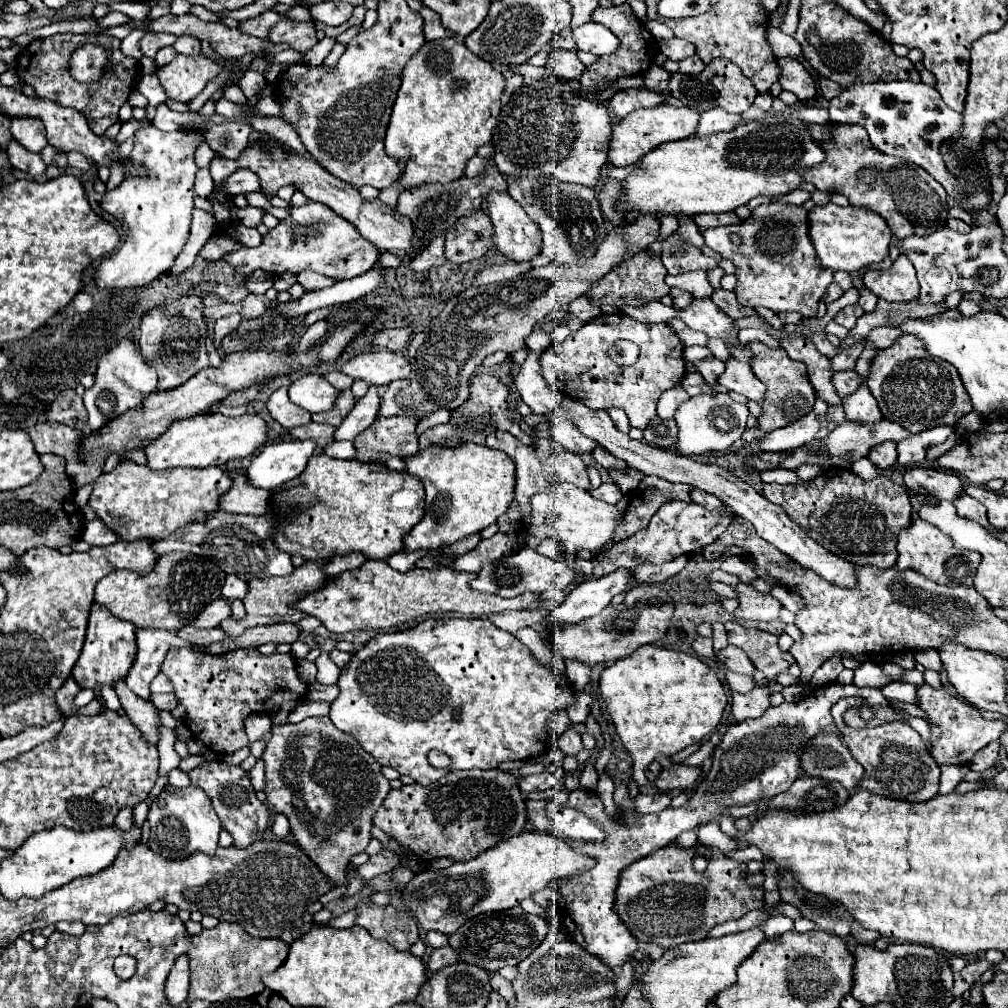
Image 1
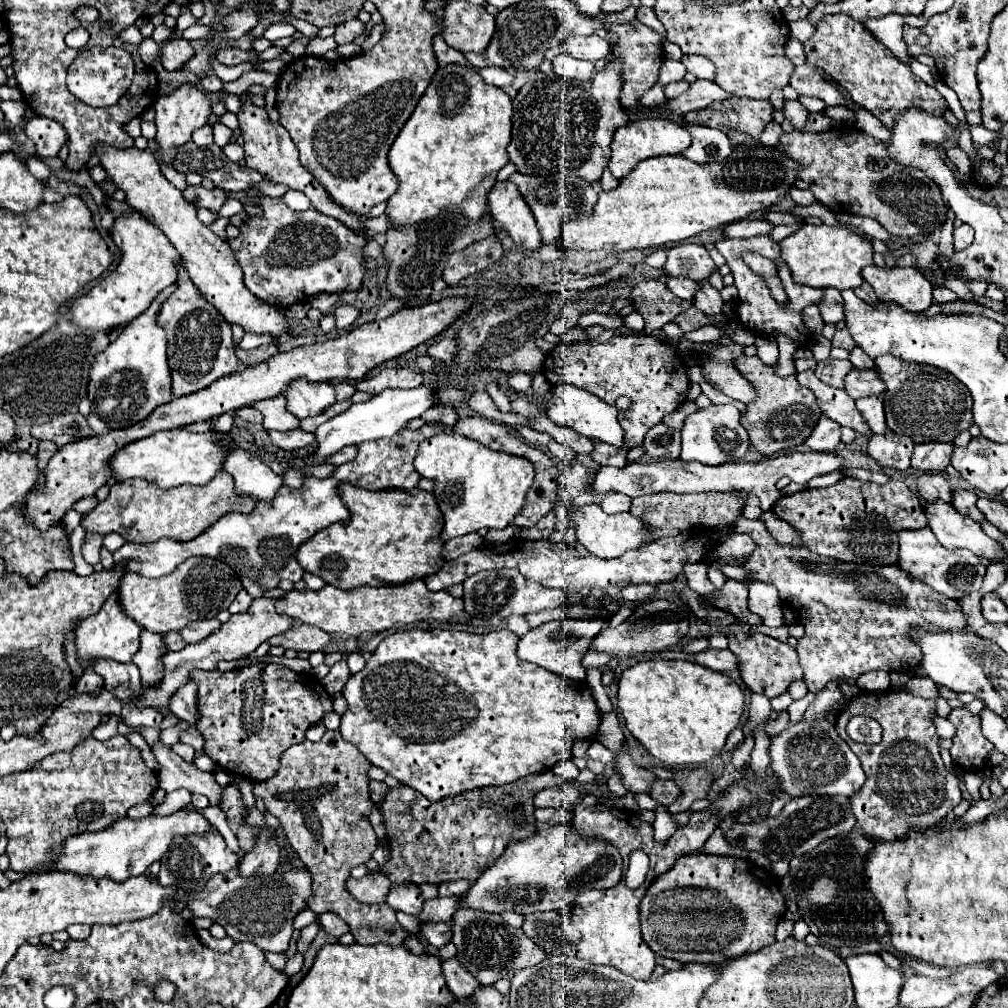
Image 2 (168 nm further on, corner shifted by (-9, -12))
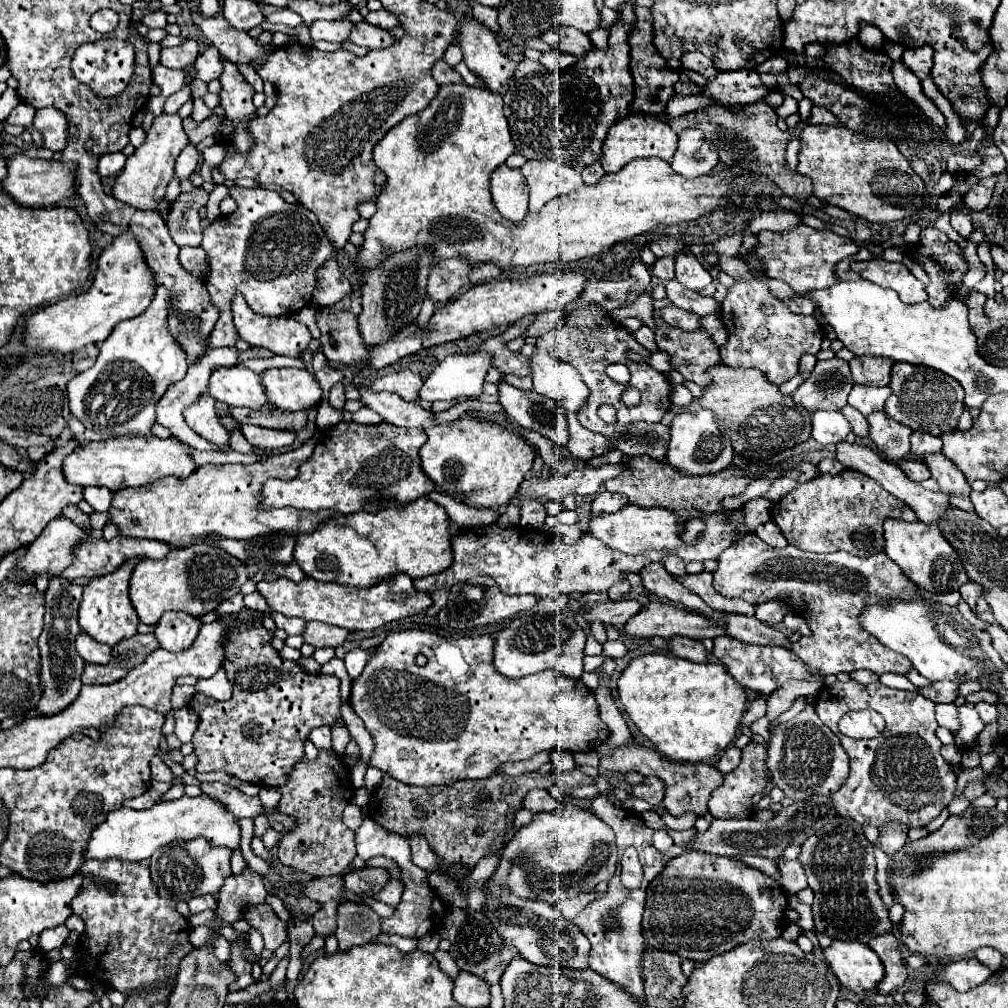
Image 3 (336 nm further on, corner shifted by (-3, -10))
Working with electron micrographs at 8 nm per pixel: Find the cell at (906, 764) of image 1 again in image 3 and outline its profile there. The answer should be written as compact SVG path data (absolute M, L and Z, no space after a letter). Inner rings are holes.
M849 680L825 686L817 696L815 710L821 722L839 736L843 750L851 758L847 782L831 796L839 816L855 820L861 826L873 824L879 830L891 822L911 830L925 828L949 806L955 796L955 772L939 754L941 740L935 736L937 720L931 700L925 700L919 692L895 690L881 682L865 686ZM857 708L873 708L885 718L887 726L881 736L873 740L853 740L839 732L839 712Z

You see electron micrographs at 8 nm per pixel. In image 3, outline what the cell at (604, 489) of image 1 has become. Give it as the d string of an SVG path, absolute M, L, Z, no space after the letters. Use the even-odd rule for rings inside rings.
M603 490L603 492L599 492L597 498L593 500L593 512L601 512L601 514L605 514L605 512L617 512L617 510L623 508L625 504L627 504L625 496L621 496L621 494L611 494L611 492Z

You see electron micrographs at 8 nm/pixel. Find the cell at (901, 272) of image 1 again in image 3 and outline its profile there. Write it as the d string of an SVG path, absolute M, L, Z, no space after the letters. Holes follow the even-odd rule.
M871 258L867 262L853 262L851 268L865 280L891 288L899 294L905 304L919 304L927 300L925 286L909 272L907 266L899 262L885 262L881 258Z

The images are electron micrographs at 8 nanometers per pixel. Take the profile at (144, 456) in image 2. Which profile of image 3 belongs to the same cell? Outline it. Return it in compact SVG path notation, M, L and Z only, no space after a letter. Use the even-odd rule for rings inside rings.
M137 436L137 438L111 438L103 442L87 442L69 454L63 462L63 474L71 484L81 486L105 486L111 492L121 490L123 486L145 486L153 480L165 476L189 478L197 470L197 464L189 452L189 446L175 436L163 440L155 436Z

